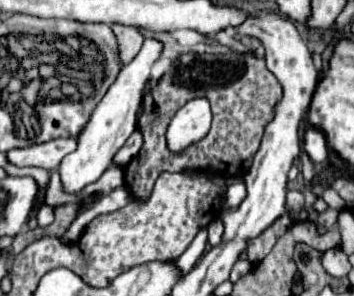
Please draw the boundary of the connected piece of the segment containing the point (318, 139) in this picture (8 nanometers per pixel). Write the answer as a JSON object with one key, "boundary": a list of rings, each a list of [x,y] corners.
{"boundary":[[[308,128],[304,134],[304,142],[302,142],[306,154],[310,156],[312,162],[324,162],[328,158],[328,146],[326,146],[326,138],[320,130],[316,128]]]}

